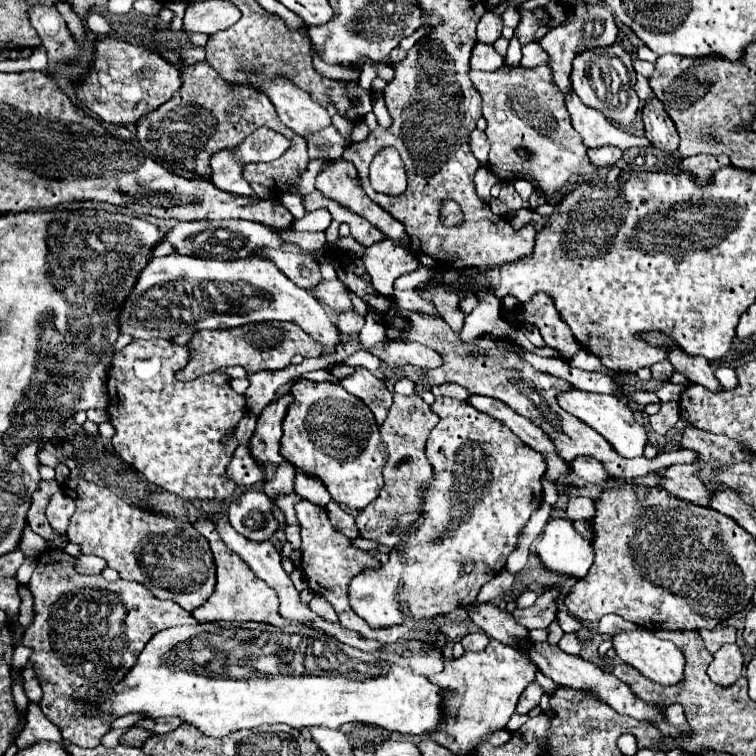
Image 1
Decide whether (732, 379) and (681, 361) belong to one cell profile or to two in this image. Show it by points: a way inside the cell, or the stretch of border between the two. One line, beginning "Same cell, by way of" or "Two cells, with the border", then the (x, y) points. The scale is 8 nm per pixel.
Two cells, with the border (715, 368), (715, 375), (717, 375), (718, 380), (722, 383), (723, 391)

